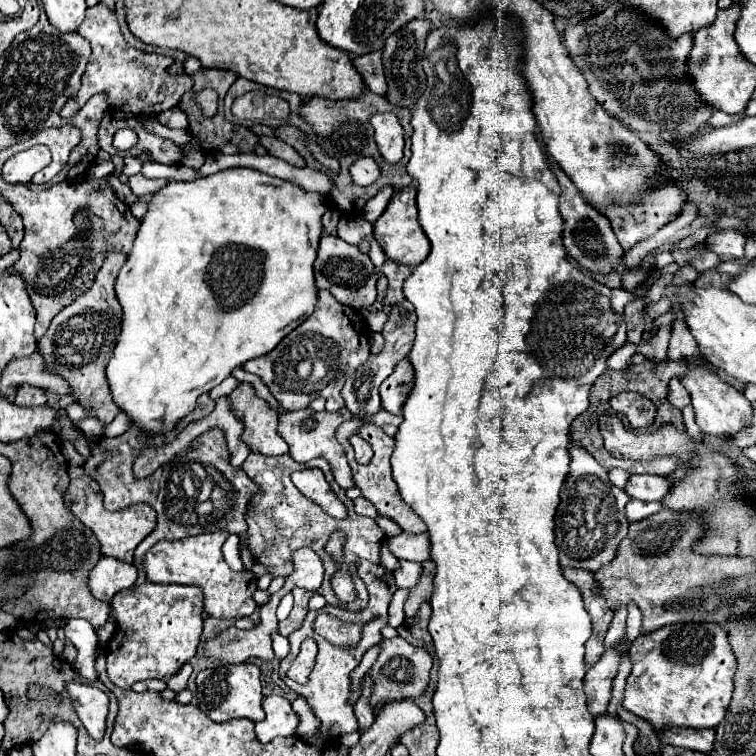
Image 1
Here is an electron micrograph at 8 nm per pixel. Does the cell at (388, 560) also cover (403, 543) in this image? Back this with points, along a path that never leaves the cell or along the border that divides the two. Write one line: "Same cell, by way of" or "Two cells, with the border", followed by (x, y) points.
Two cells, with the border (384, 542), (387, 543), (389, 551), (391, 551), (391, 553), (393, 553), (393, 555), (395, 555), (395, 557), (397, 557), (397, 559), (400, 560)

